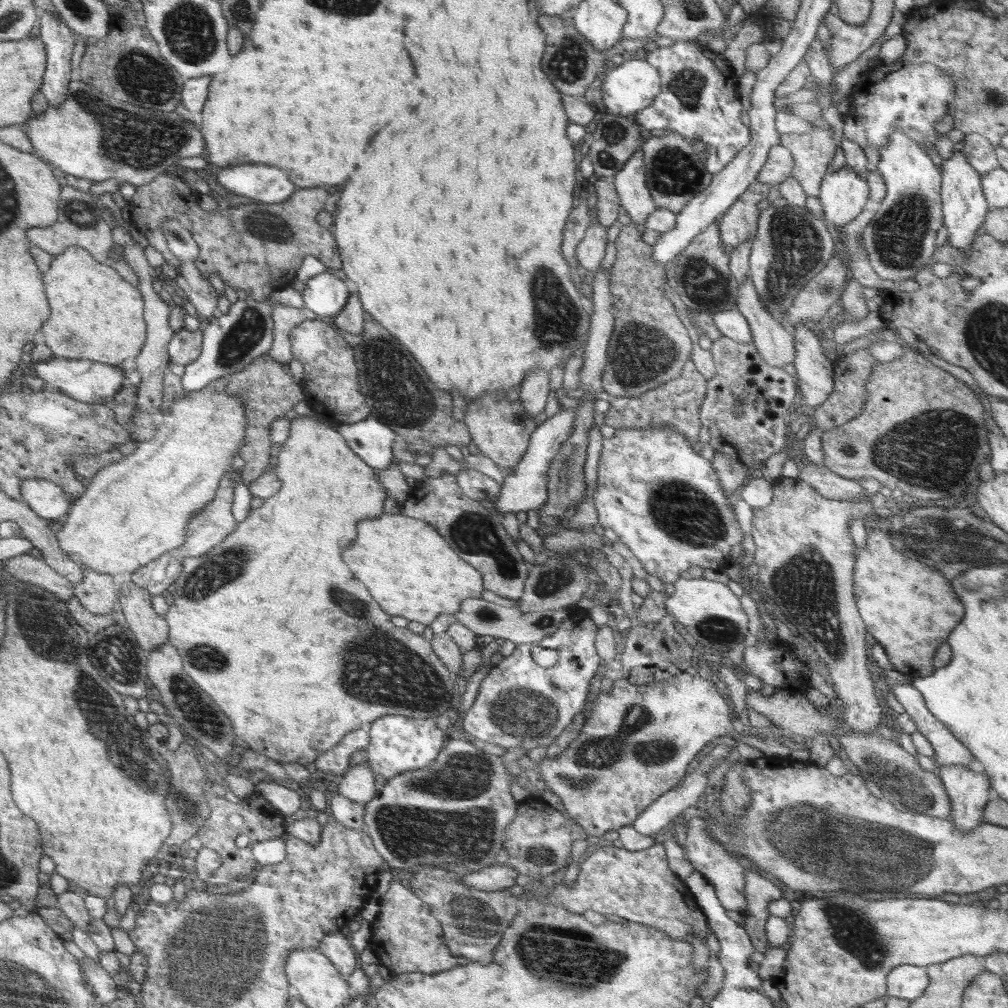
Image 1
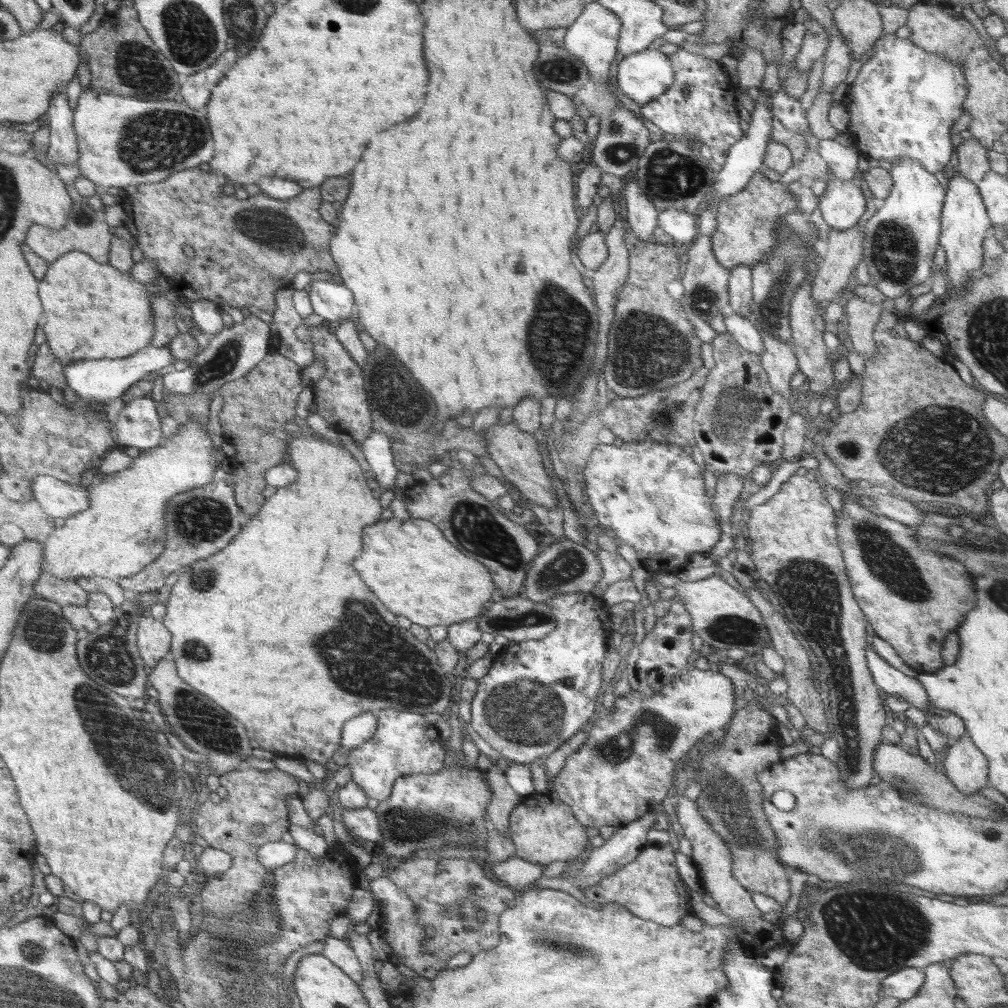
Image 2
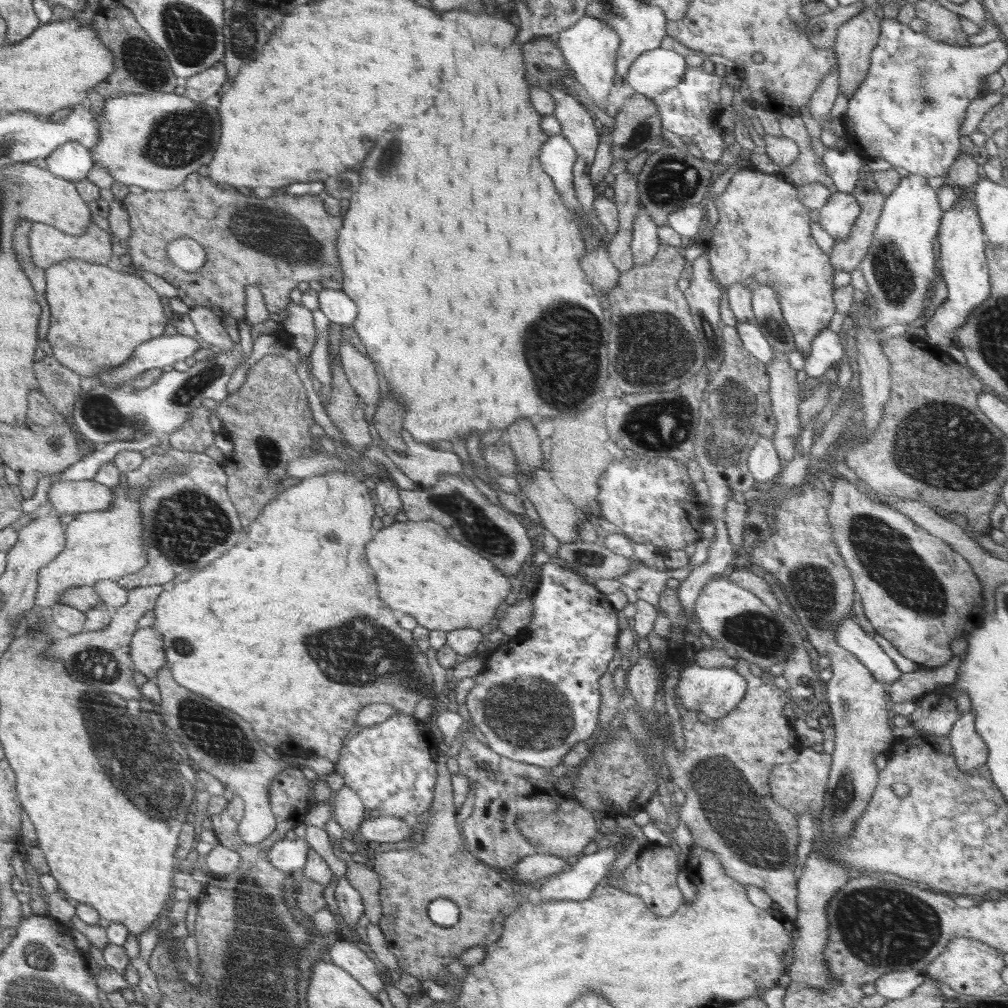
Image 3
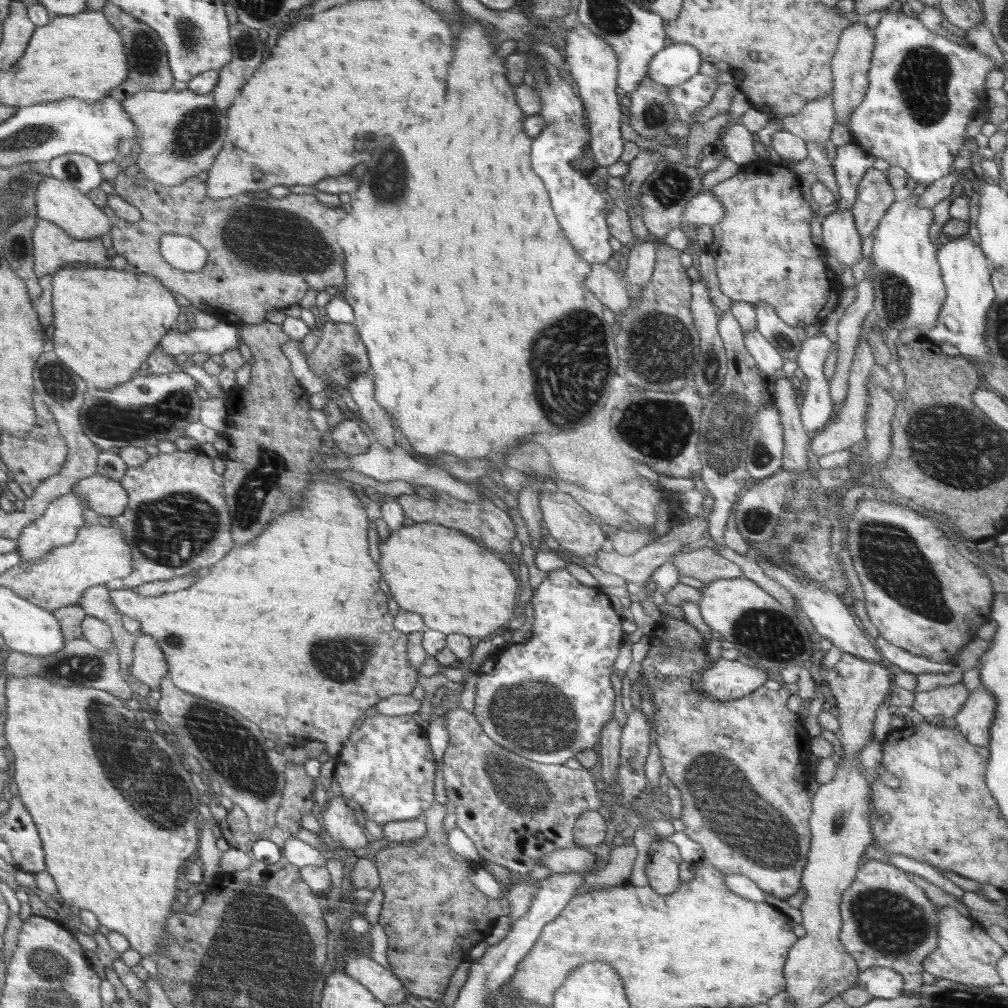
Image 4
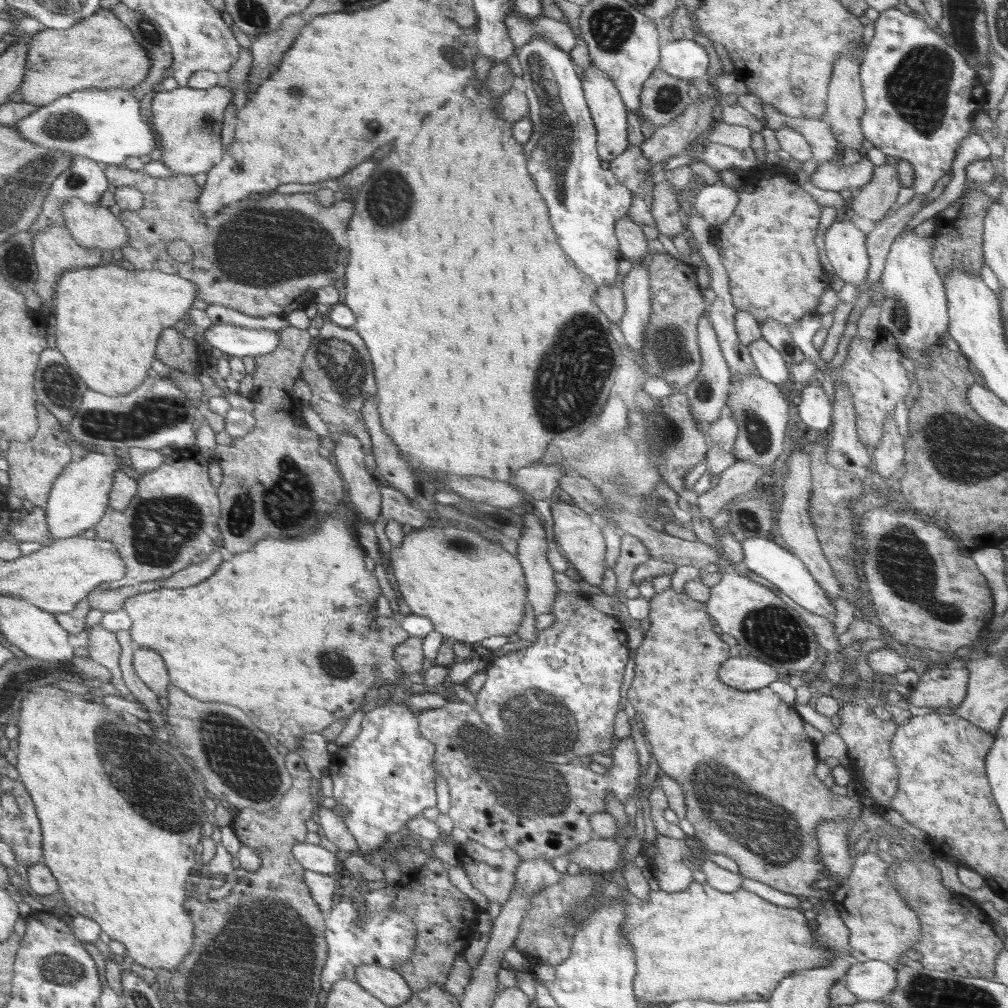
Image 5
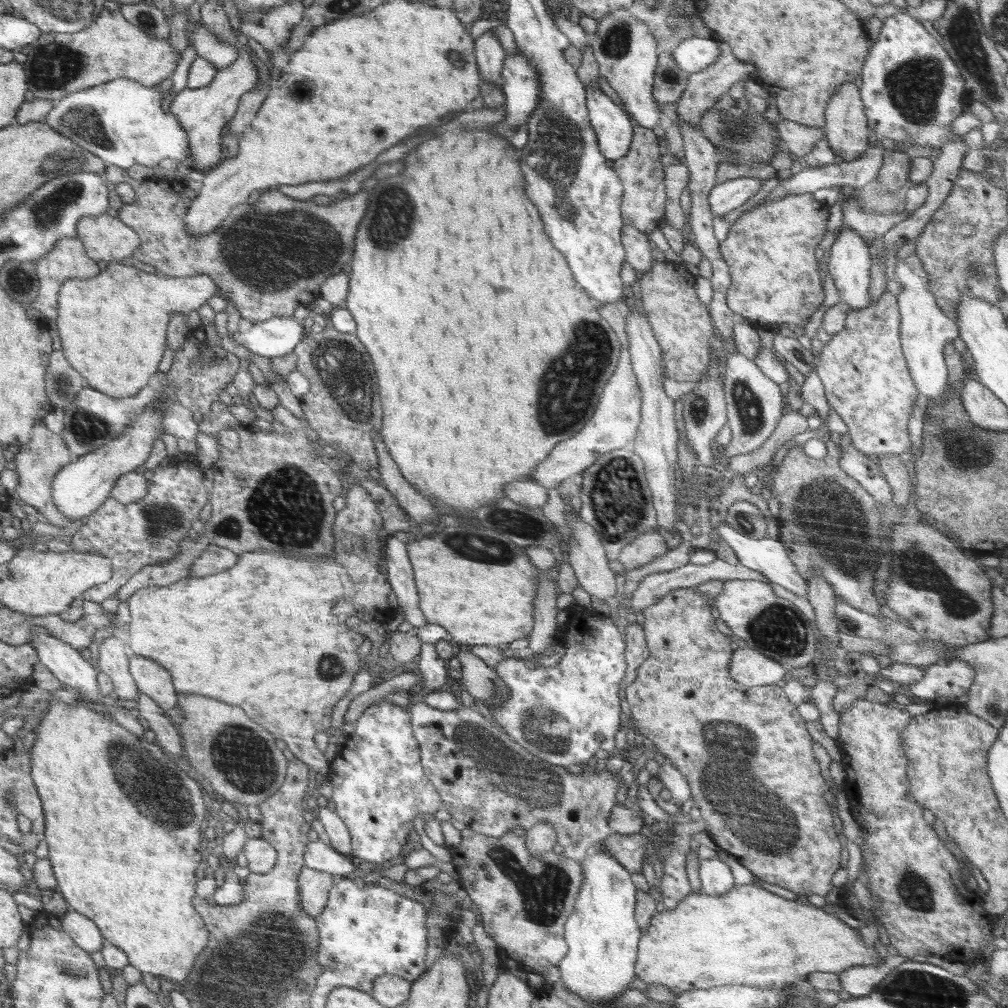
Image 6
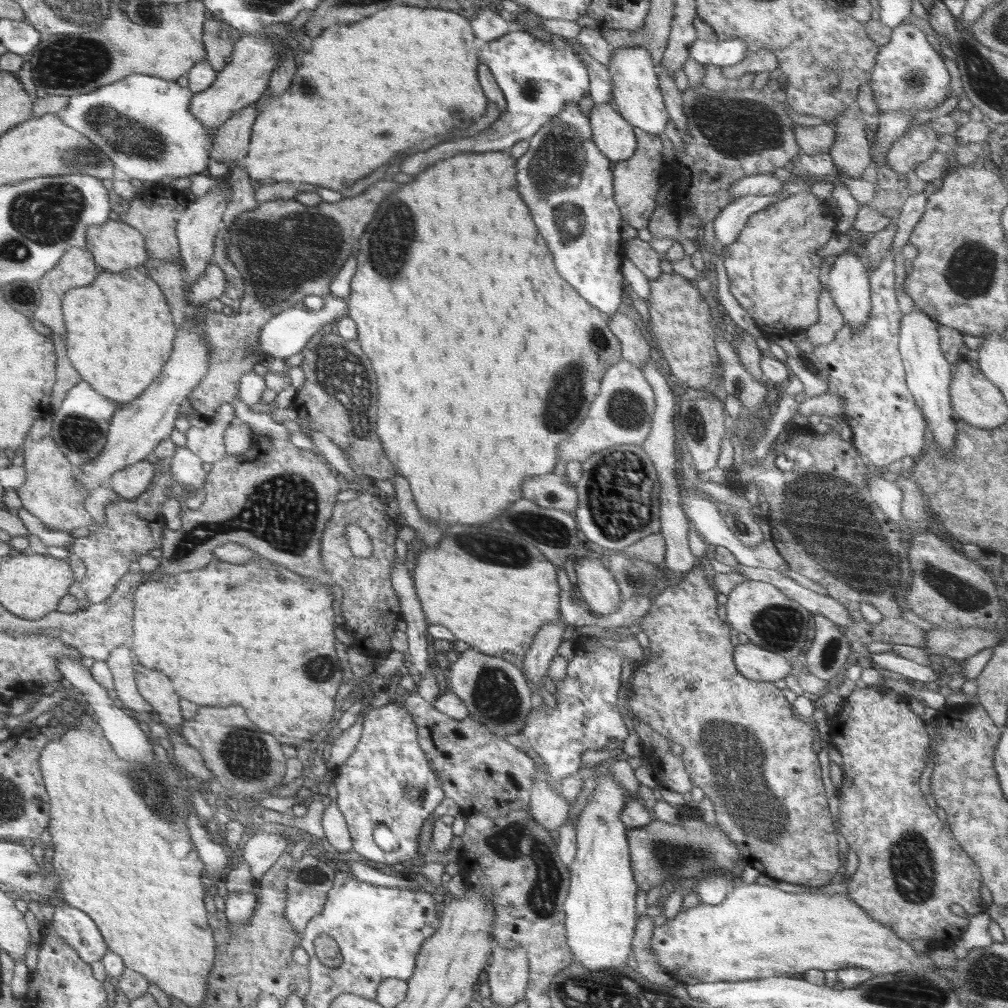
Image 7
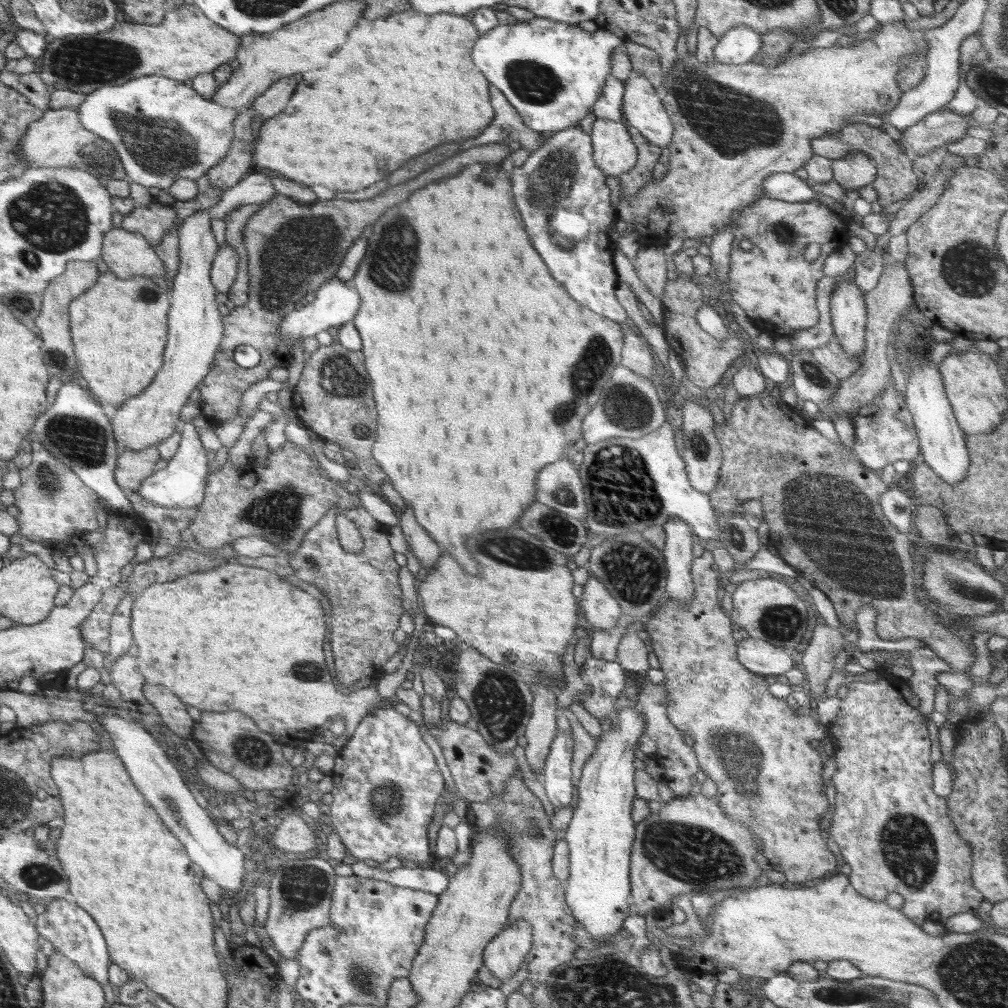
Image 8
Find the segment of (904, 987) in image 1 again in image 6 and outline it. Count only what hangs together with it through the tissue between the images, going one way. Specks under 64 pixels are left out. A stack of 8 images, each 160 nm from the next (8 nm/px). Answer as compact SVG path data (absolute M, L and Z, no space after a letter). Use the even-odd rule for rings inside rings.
M898 955L896 958L886 957L886 960L884 959L878 964L853 966L844 969L839 973L841 988L854 997L871 994L874 987L880 984L897 966L913 959L916 958Z

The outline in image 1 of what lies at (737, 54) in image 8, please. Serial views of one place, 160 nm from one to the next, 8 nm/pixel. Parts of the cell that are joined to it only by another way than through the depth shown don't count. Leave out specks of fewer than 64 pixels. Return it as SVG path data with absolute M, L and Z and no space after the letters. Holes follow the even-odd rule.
M633 57L630 61L624 61L614 70L607 71L598 84L607 113L634 117L640 111L650 107L650 104L658 97L662 86L661 82L660 73L654 66L646 63L644 59Z

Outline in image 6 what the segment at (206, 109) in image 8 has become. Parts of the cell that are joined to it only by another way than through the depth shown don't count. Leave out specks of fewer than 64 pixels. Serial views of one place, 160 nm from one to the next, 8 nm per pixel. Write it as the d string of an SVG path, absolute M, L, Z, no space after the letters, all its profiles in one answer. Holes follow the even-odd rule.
M122 78L104 85L98 85L90 89L80 90L67 95L55 103L54 108L43 116L42 121L54 128L54 131L61 132L74 143L89 150L98 158L105 159L108 165L119 166L122 170L134 170L134 166L149 166L157 168L171 158L178 162L184 162L190 157L189 132L182 127L176 115L166 110L166 96L170 92L173 82L166 80L160 84L146 86L134 80Z

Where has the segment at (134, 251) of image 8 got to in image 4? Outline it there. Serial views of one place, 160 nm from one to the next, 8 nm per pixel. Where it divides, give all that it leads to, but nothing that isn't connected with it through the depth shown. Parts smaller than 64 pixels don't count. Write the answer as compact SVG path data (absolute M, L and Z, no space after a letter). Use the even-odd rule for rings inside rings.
M48 176L39 184L36 194L38 218L57 223L75 239L88 240L112 231L110 221L102 212L102 208L67 182Z

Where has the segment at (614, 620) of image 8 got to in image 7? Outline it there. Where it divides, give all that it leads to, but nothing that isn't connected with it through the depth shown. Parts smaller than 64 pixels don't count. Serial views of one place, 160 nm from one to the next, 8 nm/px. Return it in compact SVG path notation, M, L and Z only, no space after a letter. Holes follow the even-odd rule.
M589 546L588 551L574 568L578 576L578 594L588 603L592 613L614 614L622 603L618 584L601 563L599 550Z

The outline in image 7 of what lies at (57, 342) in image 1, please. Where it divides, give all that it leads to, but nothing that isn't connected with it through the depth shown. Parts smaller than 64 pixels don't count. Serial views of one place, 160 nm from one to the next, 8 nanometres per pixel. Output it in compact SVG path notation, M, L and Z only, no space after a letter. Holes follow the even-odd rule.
M215 263L214 266L209 266L205 270L200 280L193 282L192 288L185 292L185 300L206 304L209 300L224 294L224 288L226 288L226 275ZM136 267L110 272L103 270L92 285L70 288L61 298L62 314L66 326L68 358L76 372L98 390L98 394L123 406L136 400L149 388L169 361L168 354L174 342L173 314L168 310L165 293L154 279L139 272Z

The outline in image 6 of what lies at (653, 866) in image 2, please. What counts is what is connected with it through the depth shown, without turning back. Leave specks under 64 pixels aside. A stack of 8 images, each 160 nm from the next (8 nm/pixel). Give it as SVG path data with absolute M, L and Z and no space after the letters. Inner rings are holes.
M704 818L687 825L678 824L674 826L676 836L669 842L668 856L662 859L664 875L658 881L661 888L662 909L672 910L681 900L684 900L692 892L692 887L686 875L686 854L691 850L690 839L692 834L706 830Z

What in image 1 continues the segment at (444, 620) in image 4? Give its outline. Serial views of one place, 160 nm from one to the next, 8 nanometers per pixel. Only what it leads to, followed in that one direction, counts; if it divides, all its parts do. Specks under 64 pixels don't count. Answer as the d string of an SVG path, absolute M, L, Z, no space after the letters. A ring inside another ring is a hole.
M381 514L380 517L366 519L362 522L362 526L358 524L358 530L362 530L362 534L358 534L358 542L354 542L354 546L350 546L350 550L346 550L346 562L350 562L350 570L354 570L354 574L358 574L358 578L362 578L362 582L366 582L366 586L370 586L370 594L374 594L374 598L378 598L378 604L382 606L382 610L390 610L390 614L404 617L408 621L414 620L426 626L436 621L442 614L451 614L454 616L460 610L462 600L467 598L481 598L482 590L484 590L484 576L477 568L466 563L461 556L458 556L448 543L444 542L445 537L428 522L422 519L410 518L409 516L398 516L398 514Z

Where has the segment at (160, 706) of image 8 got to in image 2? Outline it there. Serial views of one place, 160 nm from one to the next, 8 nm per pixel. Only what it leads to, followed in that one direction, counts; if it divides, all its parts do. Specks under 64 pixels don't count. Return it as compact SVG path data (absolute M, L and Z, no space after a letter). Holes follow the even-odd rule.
M142 610L136 636L141 659L148 670L156 666L172 648L172 632L161 620L154 620L149 610Z

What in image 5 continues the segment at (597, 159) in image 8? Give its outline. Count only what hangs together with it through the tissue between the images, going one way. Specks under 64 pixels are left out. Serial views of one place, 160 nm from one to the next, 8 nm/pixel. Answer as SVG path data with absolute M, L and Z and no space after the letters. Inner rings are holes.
M593 63L586 70L581 69L579 72L582 75L581 82L584 99L593 118L593 124L598 132L597 153L602 161L611 161L629 148L628 124L626 121L626 118L628 118L626 114L627 109L619 96L618 90L616 90L616 86L614 86L614 82L602 70L598 70Z

